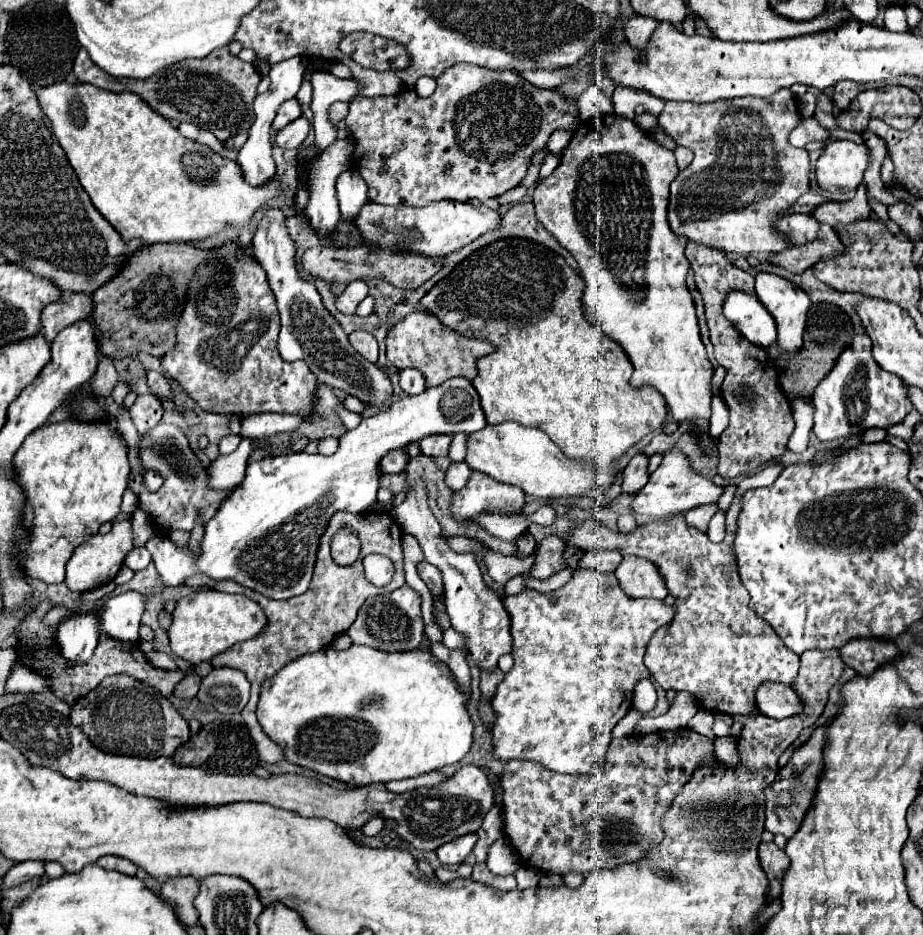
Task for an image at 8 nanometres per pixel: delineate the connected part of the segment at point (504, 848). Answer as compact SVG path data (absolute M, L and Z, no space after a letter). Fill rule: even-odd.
M500 835L488 849L488 859L486 859L488 869L494 875L510 875L516 873L518 869L518 857L508 841L506 835Z

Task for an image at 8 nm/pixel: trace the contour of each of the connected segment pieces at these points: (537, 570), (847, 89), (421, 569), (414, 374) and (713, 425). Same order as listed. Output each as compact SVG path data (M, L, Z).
M554 535L546 537L538 549L536 549L536 563L530 571L532 577L536 579L548 579L550 575L558 573L564 569L564 561L562 561L562 551L564 551L566 543Z
M840 81L836 85L836 99L834 103L838 105L838 109L846 109L850 105L850 101L860 93L866 91L870 87L884 87L886 83L852 83L852 81Z
M420 561L418 563L418 575L426 583L426 587L432 591L434 597L438 597L442 593L442 589L444 589L442 577L440 577L440 571L434 565L430 565L428 561Z
M418 369L400 371L400 387L408 395L418 395L426 389L424 387L424 377L422 377L422 373L418 373Z
M720 395L712 397L712 419L710 419L710 435L714 439L720 437L720 433L728 427L729 411Z

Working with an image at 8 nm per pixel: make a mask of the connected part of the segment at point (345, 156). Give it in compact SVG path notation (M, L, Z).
M338 139L334 141L320 157L318 161L314 161L314 173L310 173L310 201L306 203L306 213L312 221L312 225L320 231L318 241L322 245L326 245L326 237L336 229L336 223L340 219L340 211L338 211L338 199L336 199L336 177L346 171L350 167L350 155L354 151L354 143L352 139Z

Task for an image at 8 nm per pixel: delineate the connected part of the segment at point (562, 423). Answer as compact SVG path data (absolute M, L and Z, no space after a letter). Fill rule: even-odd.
M502 239L502 241L496 241L488 247L484 247L482 251L476 251L470 255L470 259L466 259L464 263L460 263L446 279L442 279L440 283L436 283L436 287L424 295L422 299L422 305L434 313L446 327L462 333L464 337L482 337L482 339L488 339L496 345L496 351L482 357L478 361L478 377L472 381L472 385L476 387L478 395L480 395L480 405L482 405L482 411L486 415L486 423L488 425L496 425L496 423L502 423L502 421L518 421L520 425L524 427L538 427L542 431L546 431L550 435L550 439L562 449L562 453L570 459L584 459L584 461L594 461L596 465L608 465L616 459L620 459L622 455L626 455L626 451L636 445L642 437L646 437L648 433L652 431L658 431L664 423L664 417L668 413L666 405L664 405L664 397L658 395L656 389L650 389L650 387L640 387L640 389L632 389L628 385L628 379L632 375L632 363L626 359L622 347L612 341L610 337L602 335L598 327L590 325L586 319L584 319L584 313L582 313L582 303L580 303L580 297L582 297L582 289L584 289L584 281L580 279L580 275L570 269L566 265L566 261L552 253L550 249L542 247L542 245L536 245L532 241L526 241L526 239Z

